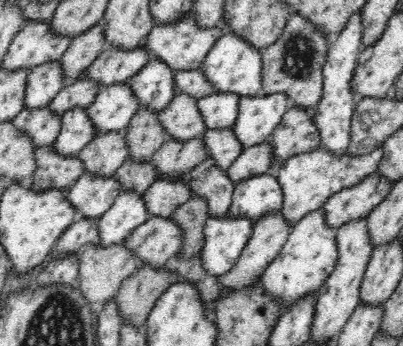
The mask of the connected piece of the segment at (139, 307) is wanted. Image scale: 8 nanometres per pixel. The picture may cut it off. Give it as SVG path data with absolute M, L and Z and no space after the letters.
M140 265L138 272L120 284L114 299L122 323L144 329L156 301L174 282L178 282L178 274Z

